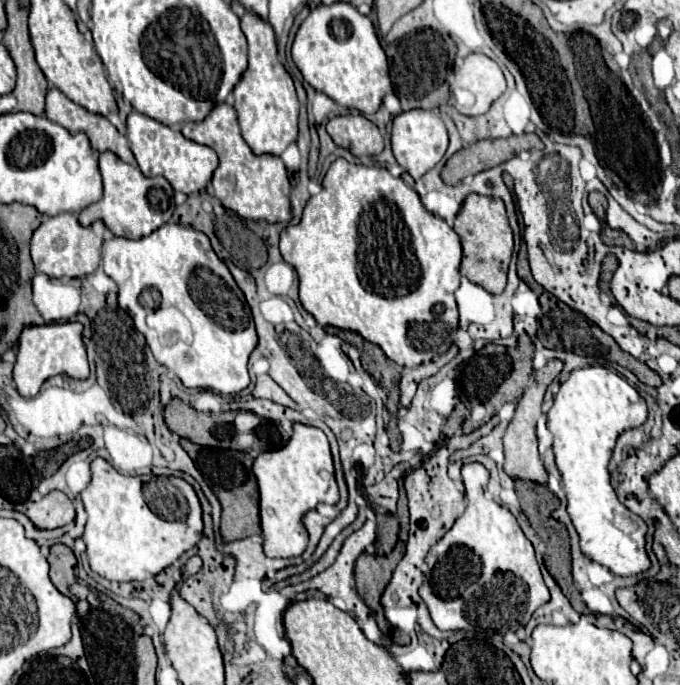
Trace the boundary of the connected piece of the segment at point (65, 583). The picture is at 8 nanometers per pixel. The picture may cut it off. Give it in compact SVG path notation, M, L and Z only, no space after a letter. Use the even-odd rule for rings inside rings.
M56 543L50 547L50 555L48 555L48 563L50 563L50 579L56 585L56 589L68 597L72 597L72 593L68 591L68 587L78 581L78 573L76 573L76 557L72 553L70 547Z

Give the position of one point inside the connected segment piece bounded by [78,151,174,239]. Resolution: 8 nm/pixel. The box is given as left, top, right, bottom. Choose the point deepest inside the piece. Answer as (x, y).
(133, 206)

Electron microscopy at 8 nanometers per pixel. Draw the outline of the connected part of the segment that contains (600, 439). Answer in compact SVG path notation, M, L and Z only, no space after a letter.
M602 365L572 371L560 385L554 405L548 411L548 429L554 435L554 457L562 473L568 515L580 535L582 553L608 567L614 575L626 577L650 567L644 549L646 523L618 501L610 485L608 463L618 435L626 429L640 427L646 417L648 407L640 393L628 385L624 377Z

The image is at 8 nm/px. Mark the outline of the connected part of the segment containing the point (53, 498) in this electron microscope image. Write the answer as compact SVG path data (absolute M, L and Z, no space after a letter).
M52 491L46 497L42 497L38 503L22 503L16 507L20 513L24 513L36 529L56 529L64 527L74 521L76 513L72 507L72 501L62 491Z

